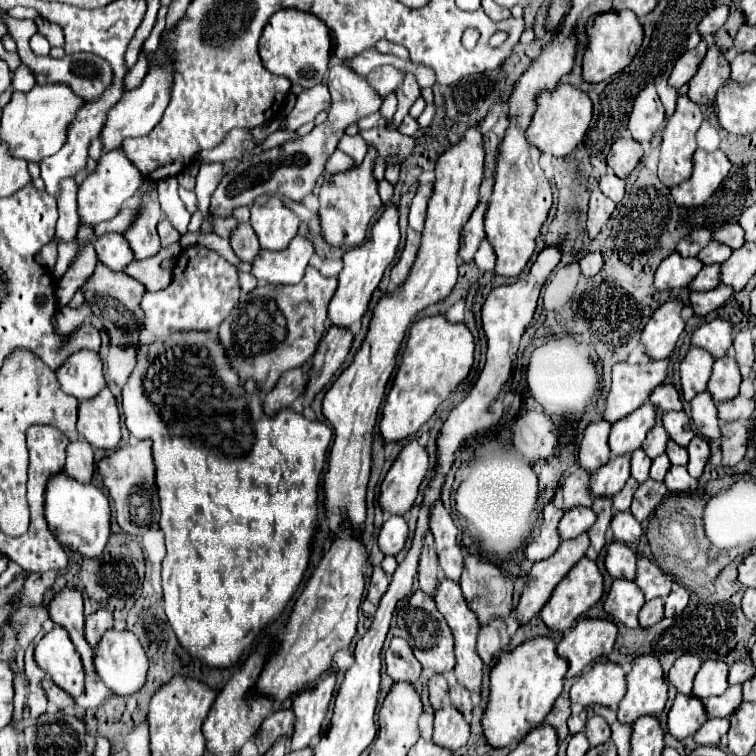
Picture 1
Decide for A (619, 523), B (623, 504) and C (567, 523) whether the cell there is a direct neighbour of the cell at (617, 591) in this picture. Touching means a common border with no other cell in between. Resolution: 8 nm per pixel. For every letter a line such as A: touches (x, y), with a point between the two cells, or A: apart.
A: apart
B: apart
C: apart

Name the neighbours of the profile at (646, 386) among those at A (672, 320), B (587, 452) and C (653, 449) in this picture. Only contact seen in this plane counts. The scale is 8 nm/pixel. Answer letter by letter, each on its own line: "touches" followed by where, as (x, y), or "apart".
A: touches (659, 360)
B: touches (605, 420)
C: apart

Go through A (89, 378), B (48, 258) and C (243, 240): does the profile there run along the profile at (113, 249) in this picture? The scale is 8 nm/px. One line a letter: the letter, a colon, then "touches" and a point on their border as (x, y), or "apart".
A: apart
B: apart
C: apart

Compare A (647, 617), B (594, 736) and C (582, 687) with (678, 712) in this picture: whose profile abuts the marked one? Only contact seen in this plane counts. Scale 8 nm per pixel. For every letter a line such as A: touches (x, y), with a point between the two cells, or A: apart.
A: apart
B: apart
C: apart

